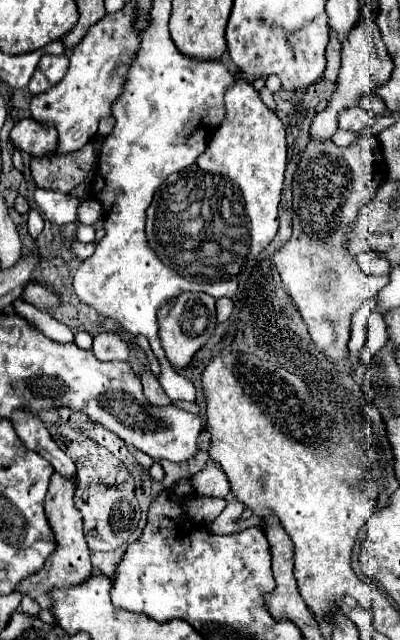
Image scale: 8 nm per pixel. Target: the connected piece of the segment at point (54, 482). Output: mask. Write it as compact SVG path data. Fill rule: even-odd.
M56 471L52 473L44 509L46 509L46 519L56 535L58 547L56 547L56 553L52 553L52 557L48 557L48 561L44 563L44 567L38 573L34 573L32 577L28 577L28 581L22 581L18 585L18 591L22 595L30 595L32 599L36 599L42 609L52 609L52 597L50 597L52 589L82 585L84 581L88 581L88 577L94 575L94 567L90 563L90 549L88 549L88 545L84 541L84 533L82 533L82 513L74 505L74 493L76 493L74 489L76 489L76 481L72 477L64 477Z

